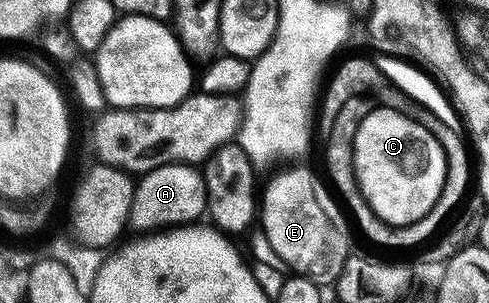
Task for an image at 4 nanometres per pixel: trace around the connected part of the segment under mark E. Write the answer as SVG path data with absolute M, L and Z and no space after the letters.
M287 169L284 173L279 173L275 178L272 179L271 182L267 185L267 190L262 190L261 193L261 221L263 217L263 233L267 236L267 245L272 249L273 252L276 253L277 256L280 257L281 260L284 261L285 264L291 268L290 272L292 274L307 277L314 285L320 287L331 287L334 286L335 282L338 281L339 276L341 275L341 267L345 267L345 259L347 257L352 256L353 249L351 249L351 245L347 242L347 237L342 233L341 230L335 226L335 221L333 218L327 214L327 209L323 206L323 201L319 198L319 189L315 186L315 177L310 173L307 169Z

